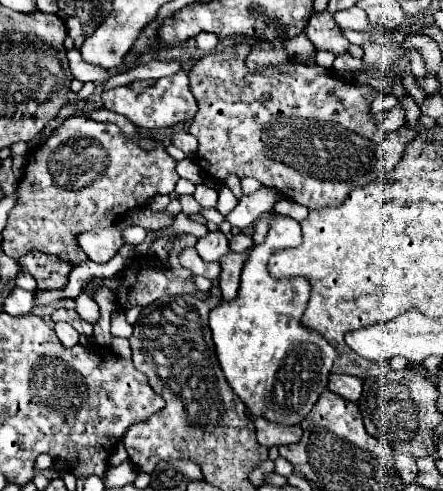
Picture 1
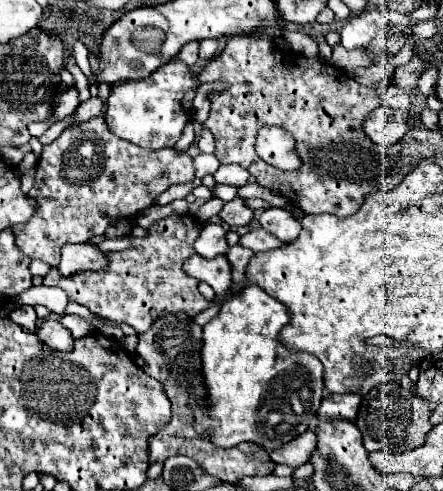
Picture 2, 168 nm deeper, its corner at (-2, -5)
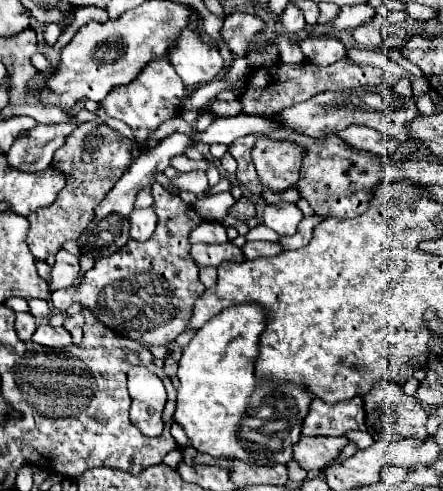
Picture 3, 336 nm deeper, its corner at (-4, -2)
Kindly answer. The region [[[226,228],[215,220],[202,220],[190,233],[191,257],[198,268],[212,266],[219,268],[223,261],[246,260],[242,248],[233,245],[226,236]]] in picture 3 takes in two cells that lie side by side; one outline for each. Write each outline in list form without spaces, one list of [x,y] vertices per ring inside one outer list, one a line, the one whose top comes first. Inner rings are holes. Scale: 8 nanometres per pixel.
[[[202,220],[190,233],[189,240],[191,244],[220,244],[228,241],[226,228],[222,223],[215,220]]]
[[[230,240],[220,244],[191,244],[191,257],[198,268],[206,266],[219,268],[223,261],[240,263],[246,260],[242,248],[233,245]]]

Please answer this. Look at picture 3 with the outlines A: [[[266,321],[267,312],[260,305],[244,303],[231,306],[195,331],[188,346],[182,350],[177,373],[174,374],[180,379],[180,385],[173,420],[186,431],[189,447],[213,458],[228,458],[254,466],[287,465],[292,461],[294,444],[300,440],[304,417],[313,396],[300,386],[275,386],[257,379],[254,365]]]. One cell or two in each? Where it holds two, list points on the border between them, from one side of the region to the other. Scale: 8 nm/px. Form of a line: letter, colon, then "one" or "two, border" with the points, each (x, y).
A: one

